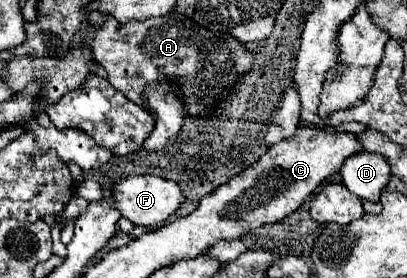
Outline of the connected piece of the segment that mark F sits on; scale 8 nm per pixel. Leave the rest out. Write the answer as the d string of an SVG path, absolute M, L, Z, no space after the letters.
M131 175L127 179L121 179L111 187L111 197L115 209L129 219L133 225L143 225L143 227L155 227L163 225L167 217L171 217L179 205L183 203L183 193L175 181L165 181L157 175Z

